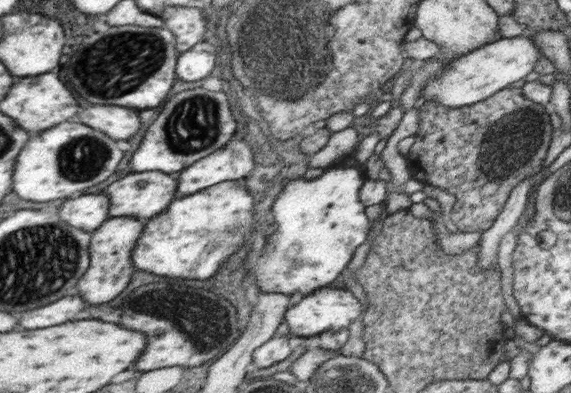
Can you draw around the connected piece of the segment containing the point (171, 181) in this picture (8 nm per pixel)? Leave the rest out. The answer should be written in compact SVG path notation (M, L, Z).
M161 171L131 173L125 179L115 181L107 187L107 196L111 201L110 218L119 217L155 217L169 207L177 197L179 181Z

